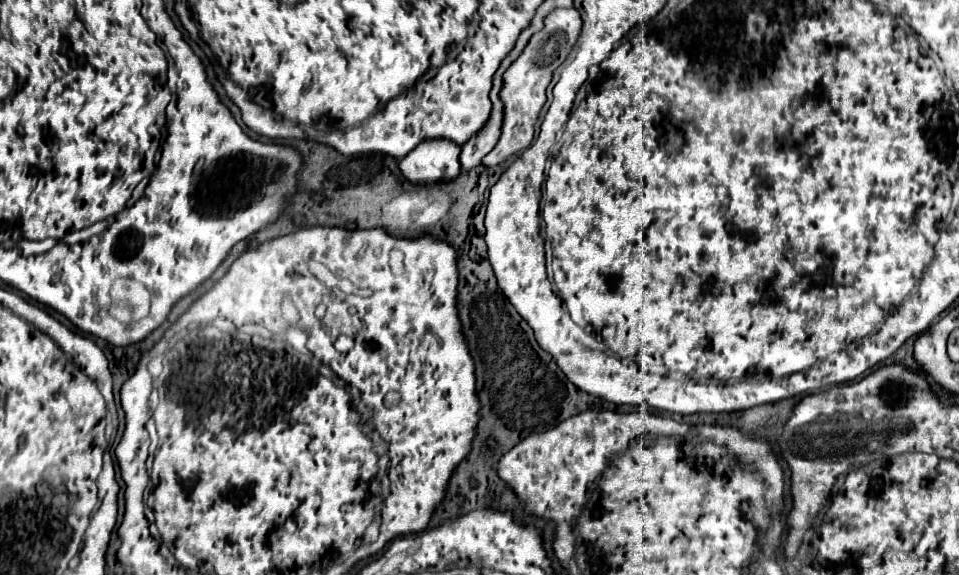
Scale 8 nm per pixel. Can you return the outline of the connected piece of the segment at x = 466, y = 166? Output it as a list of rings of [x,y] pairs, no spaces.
[[[499,70],[495,74],[495,82],[493,82],[493,90],[491,90],[491,102],[493,102],[493,110],[491,110],[491,118],[489,118],[489,124],[483,128],[483,132],[479,132],[479,136],[471,138],[465,148],[461,148],[461,166],[463,170],[471,170],[475,166],[481,164],[483,156],[487,156],[499,136],[501,136],[501,124],[503,124],[503,102],[499,98],[499,90],[503,86],[503,70]]]

